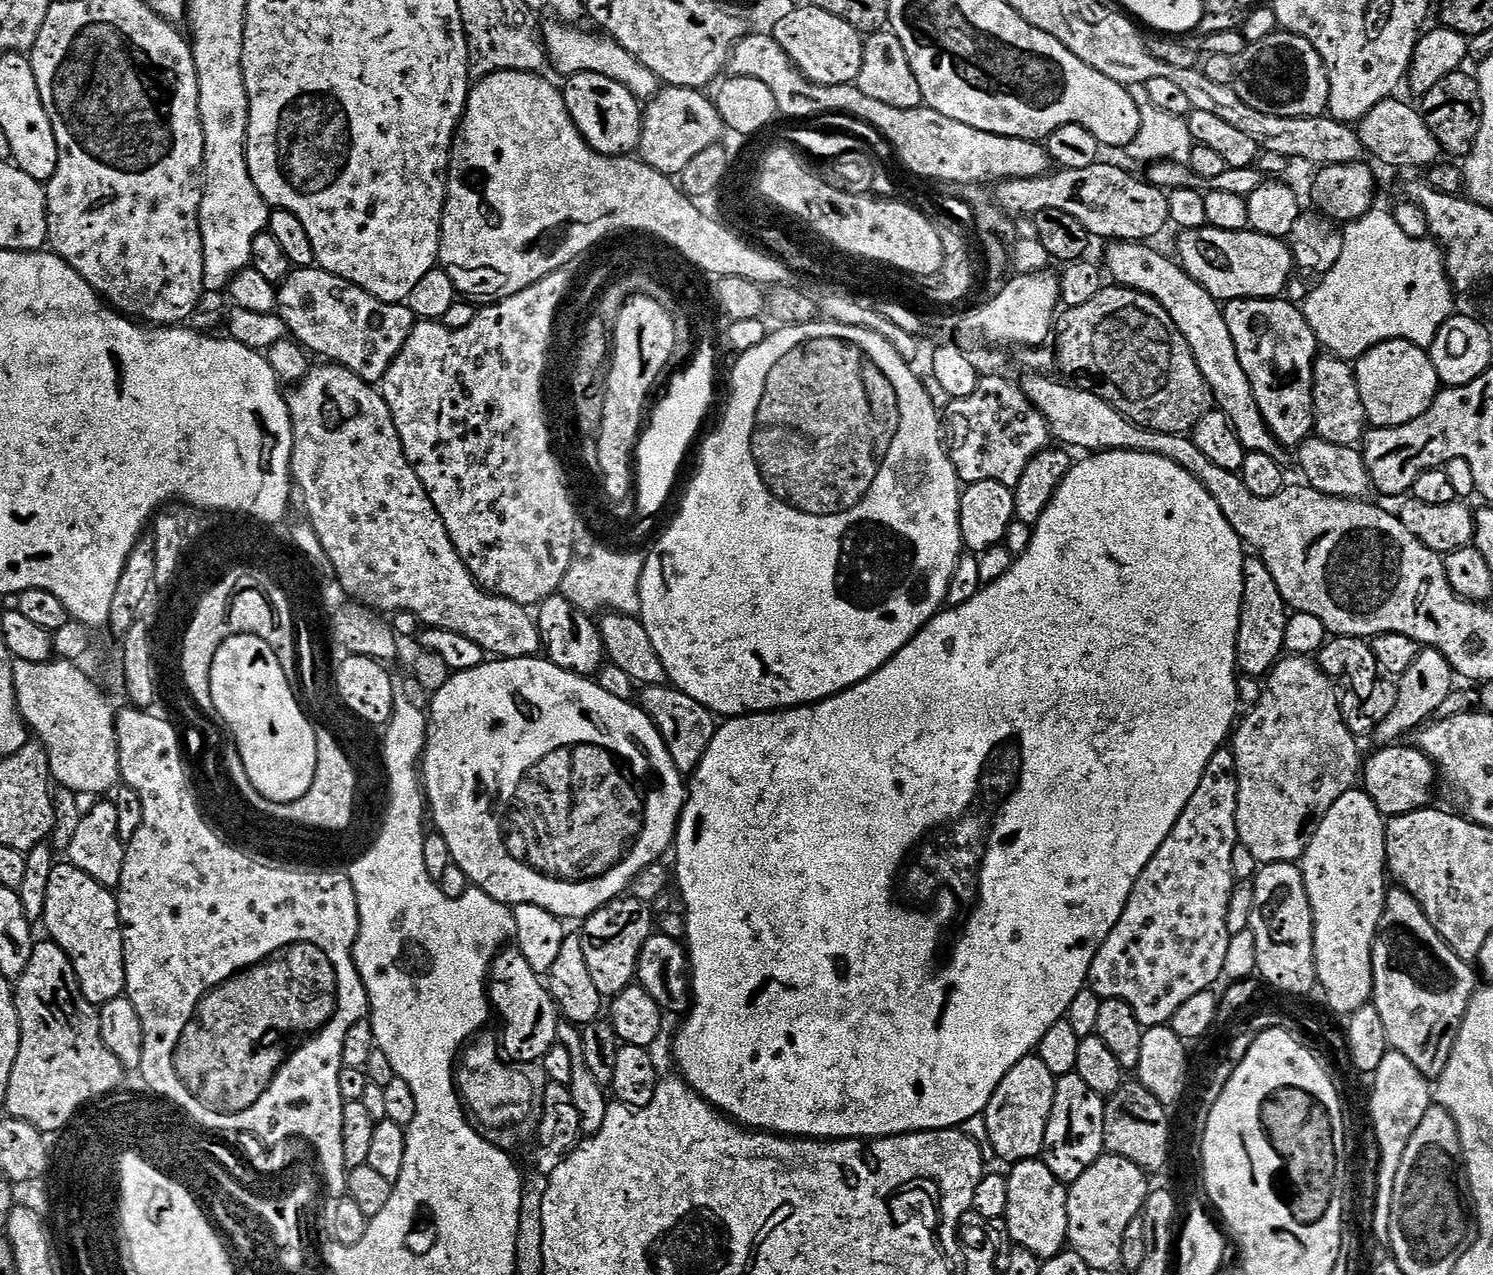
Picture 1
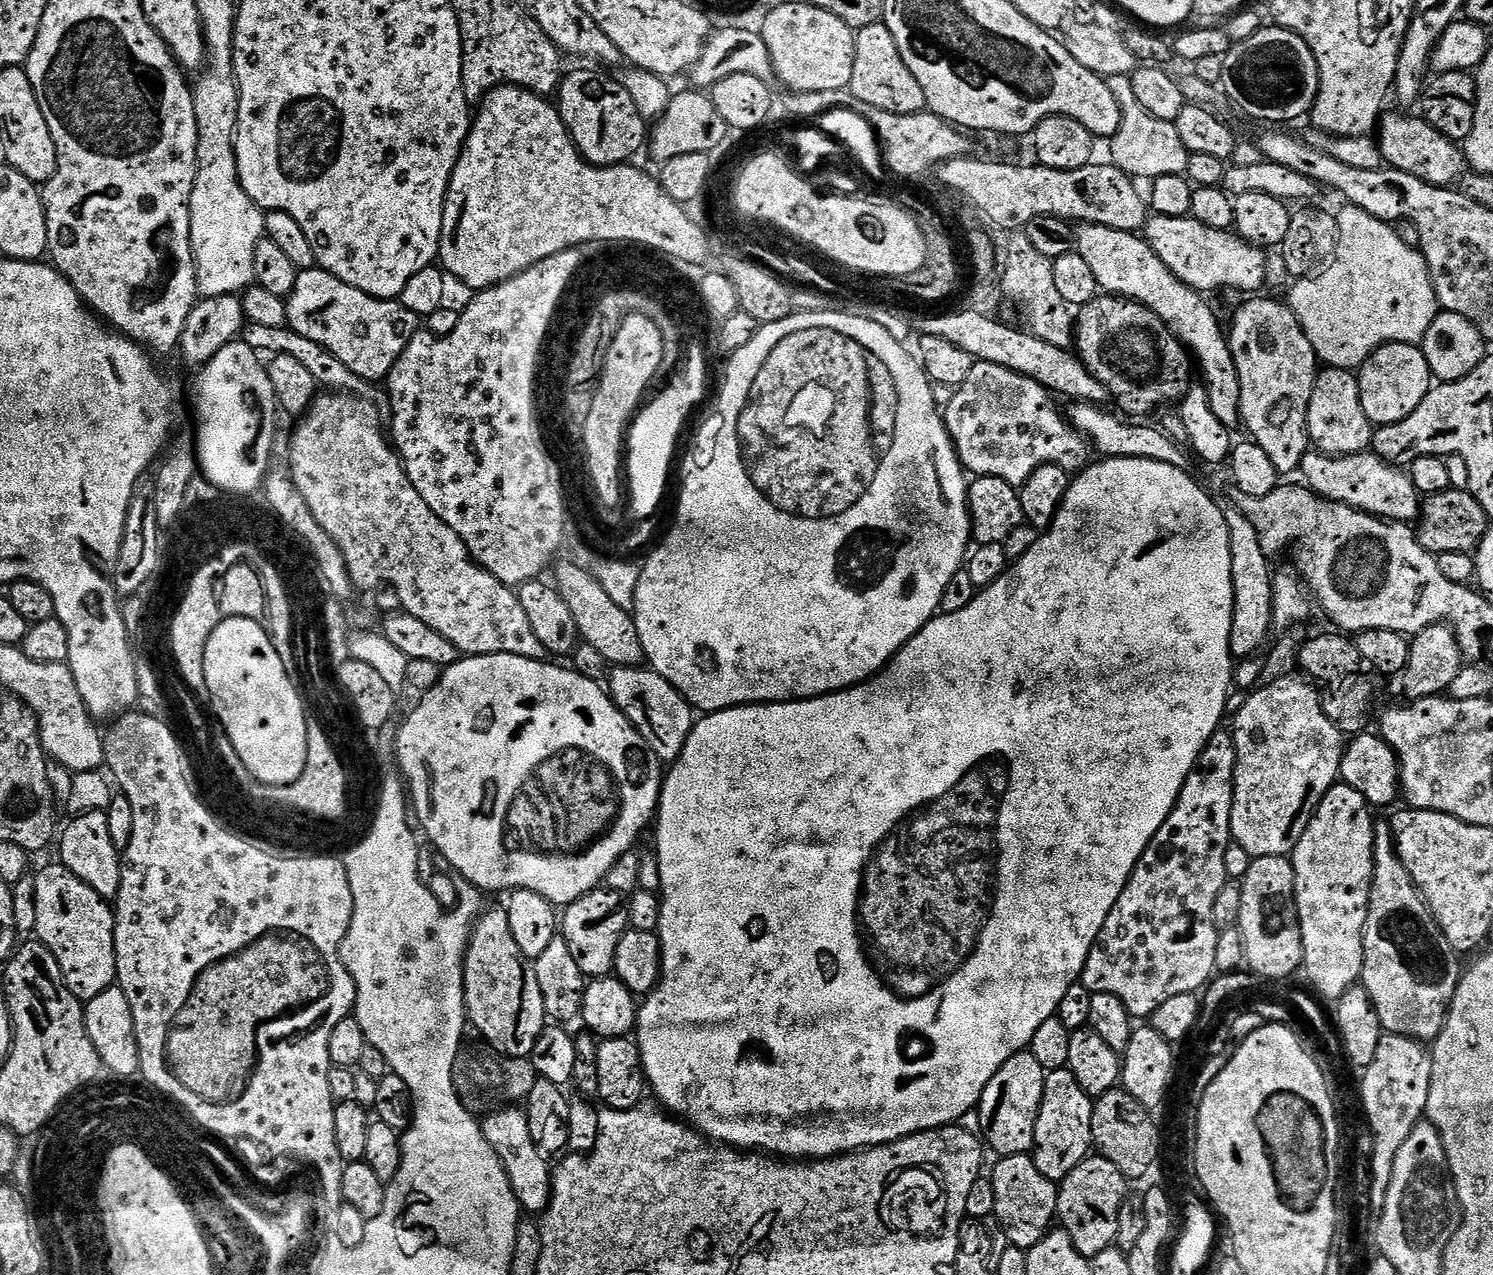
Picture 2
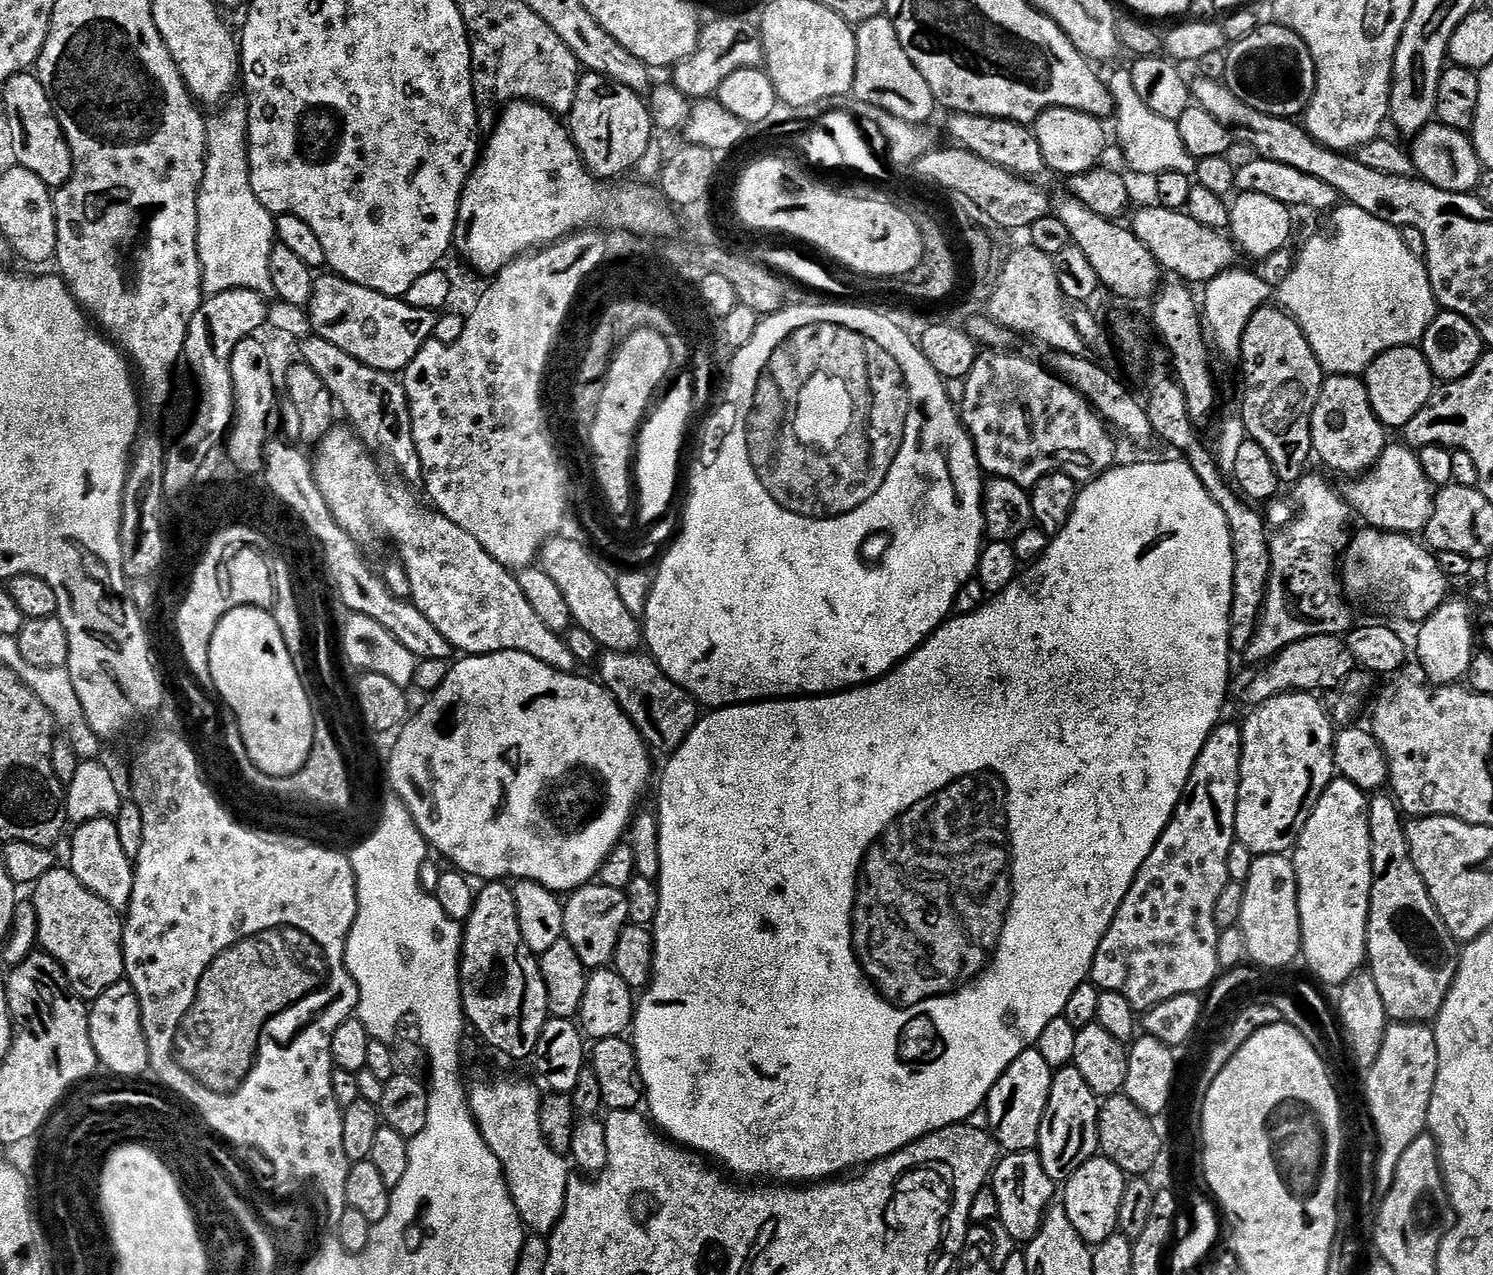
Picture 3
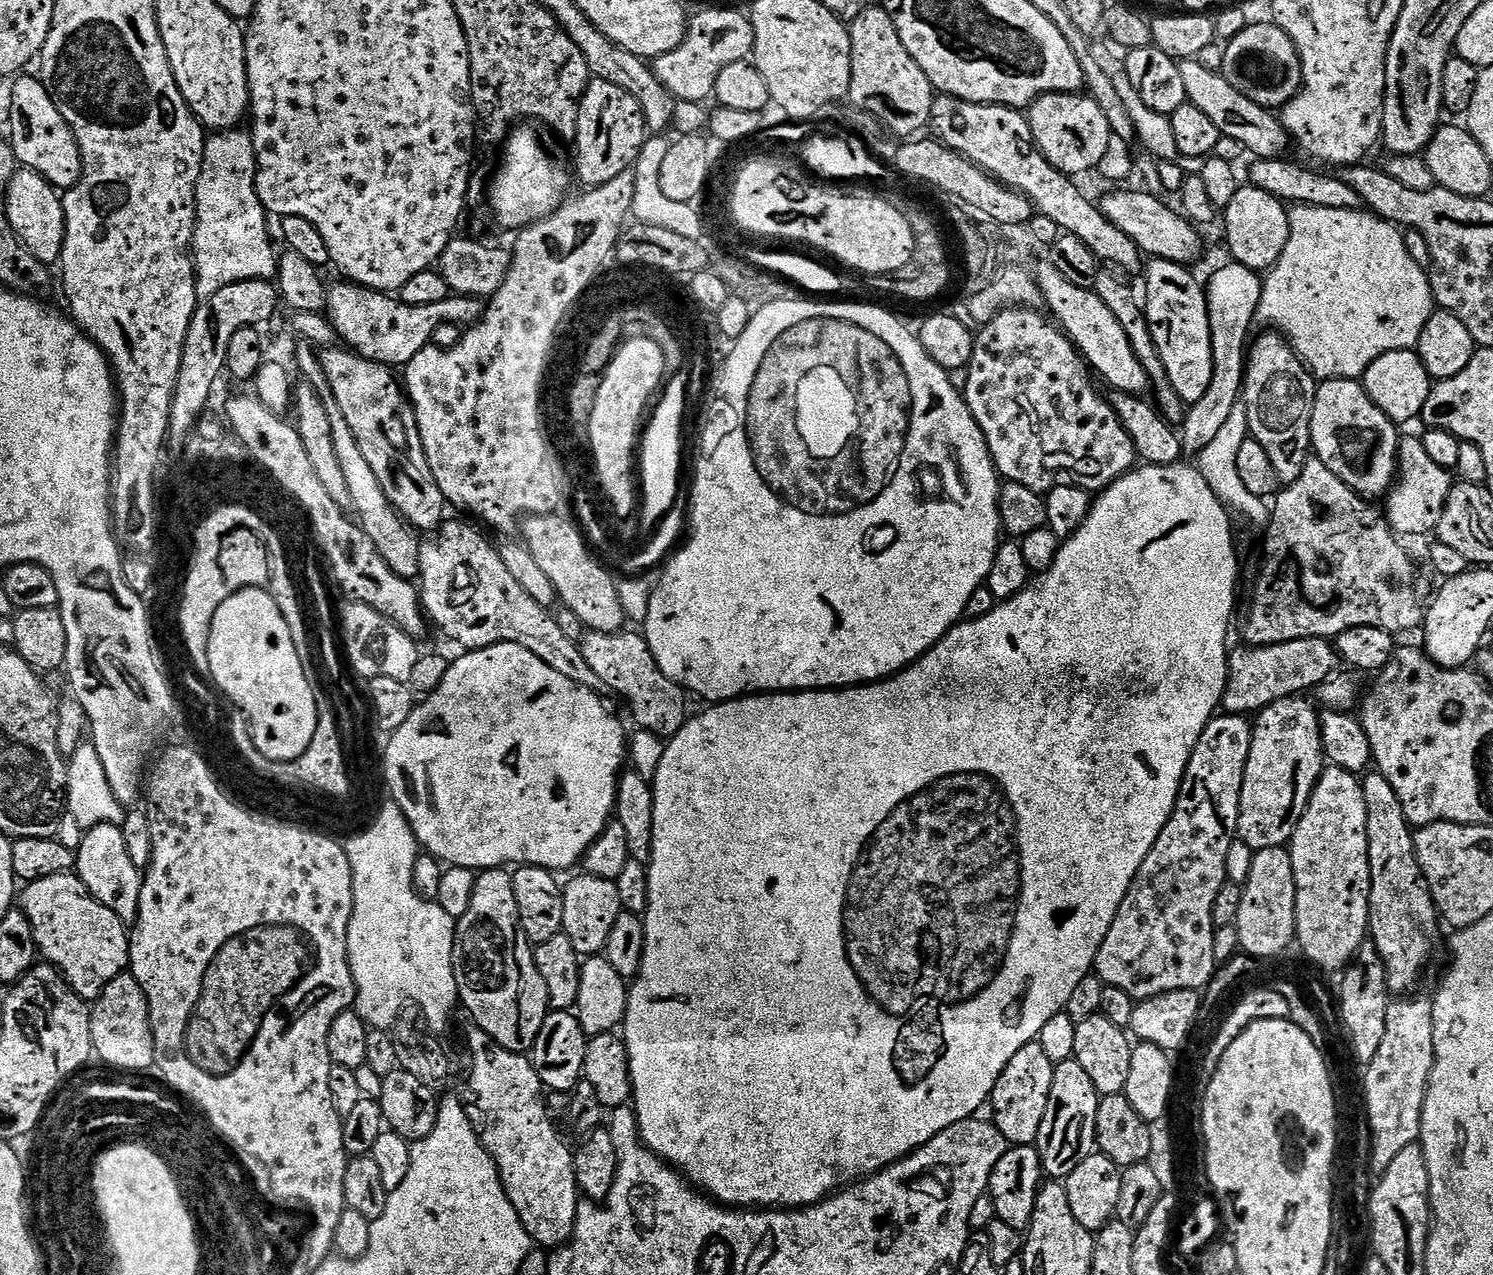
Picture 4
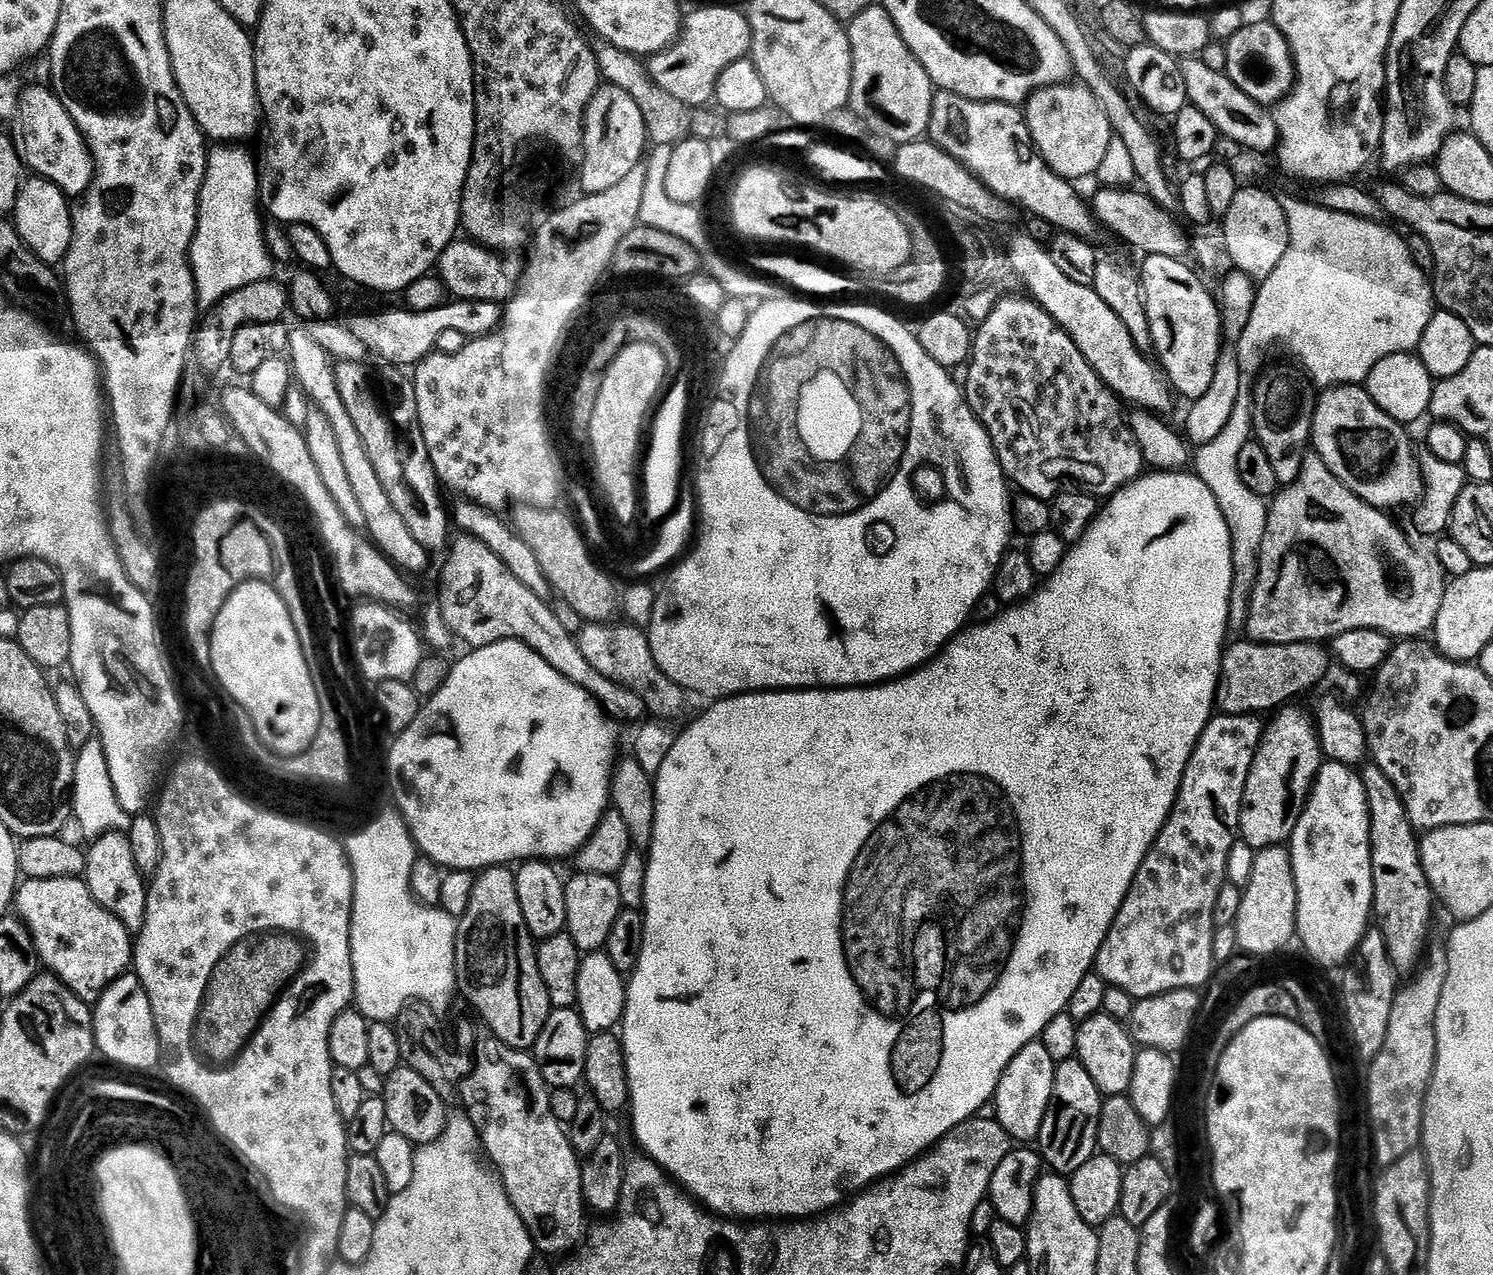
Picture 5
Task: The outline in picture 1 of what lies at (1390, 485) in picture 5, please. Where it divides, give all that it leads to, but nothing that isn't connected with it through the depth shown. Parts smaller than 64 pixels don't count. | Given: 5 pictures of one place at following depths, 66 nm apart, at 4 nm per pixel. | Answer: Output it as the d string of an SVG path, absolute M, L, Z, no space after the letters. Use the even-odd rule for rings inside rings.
M1320 354L1314 366L1312 383L1312 418L1317 437L1334 444L1356 446L1366 435L1362 398L1358 394L1355 367L1349 361L1331 354Z

